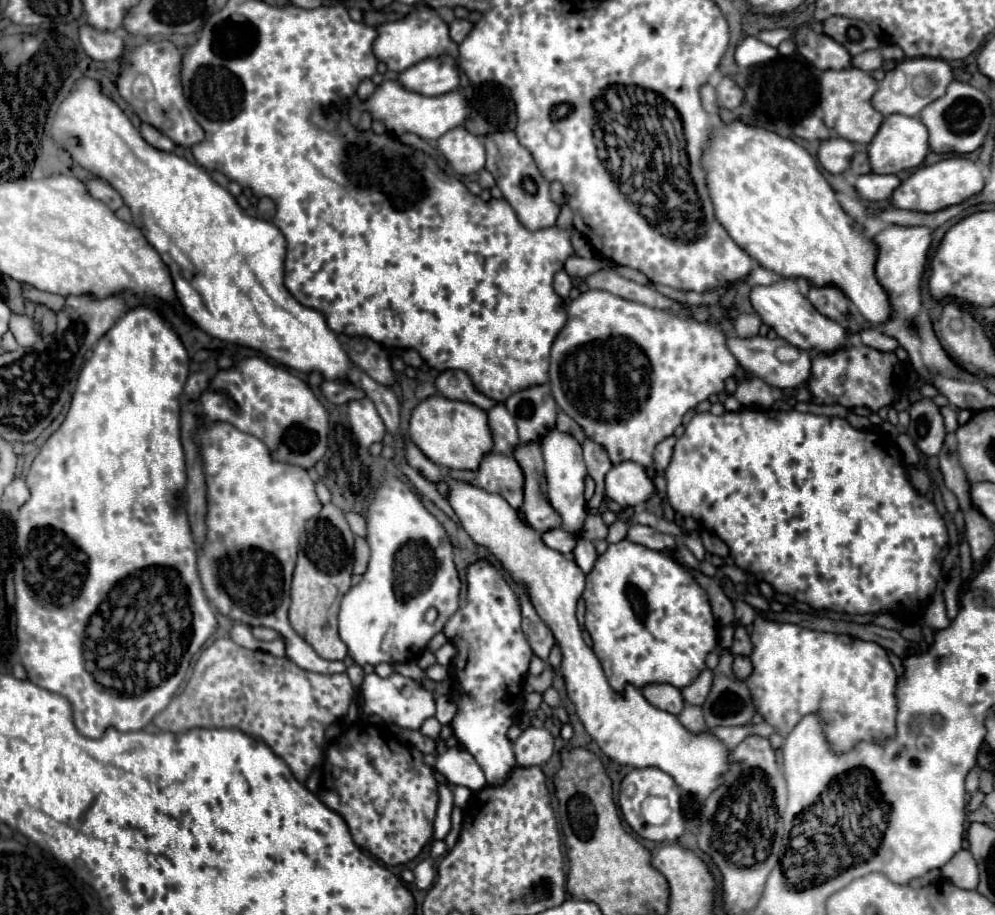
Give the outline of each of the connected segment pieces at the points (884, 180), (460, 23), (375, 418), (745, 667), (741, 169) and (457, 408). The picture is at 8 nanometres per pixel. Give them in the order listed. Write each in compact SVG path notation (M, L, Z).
M861 175L855 183L855 189L865 201L883 201L901 181L895 175Z
M455 19L455 21L449 25L451 39L453 39L455 43L461 43L461 41L467 37L467 33L469 33L471 29L473 29L473 23L467 21L467 19Z
M367 397L349 403L349 425L361 447L383 441L385 423L381 421L373 401L369 401Z
M735 657L735 661L733 661L733 673L737 673L737 677L745 679L745 677L749 677L751 671L753 671L753 665L751 665L749 657Z
M735 119L729 125L721 123L721 127L715 129L705 153L701 155L701 167L705 169L705 181L717 221L727 229L729 237L733 237L733 241L759 265L775 271L779 277L805 277L817 287L841 287L857 311L873 325L889 319L889 297L873 273L877 247L871 239L861 235L853 219L841 209L833 187L817 169L815 159L801 145L763 127L753 127Z
M431 395L421 401L409 421L409 437L439 467L445 469L477 469L481 457L493 449L493 433L485 425L485 411L467 401L453 401L443 395Z

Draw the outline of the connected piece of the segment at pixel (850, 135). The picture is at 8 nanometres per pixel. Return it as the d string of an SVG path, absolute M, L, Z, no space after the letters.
M851 67L841 71L835 69L823 71L823 75L819 77L819 95L821 95L823 121L831 129L831 133L847 141L867 145L875 137L883 121L883 115L875 111L871 105L871 97L875 91L877 91L877 81L869 73L863 73L861 69Z

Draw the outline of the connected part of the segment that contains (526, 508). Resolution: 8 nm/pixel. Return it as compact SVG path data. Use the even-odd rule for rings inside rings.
M521 443L515 449L515 459L525 473L523 513L527 523L537 533L547 533L561 527L559 513L549 505L549 499L545 497L545 463L539 443Z

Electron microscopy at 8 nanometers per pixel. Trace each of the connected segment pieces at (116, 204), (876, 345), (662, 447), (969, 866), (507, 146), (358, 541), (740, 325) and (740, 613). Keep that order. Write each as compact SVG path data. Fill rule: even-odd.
M91 179L91 181L87 181L85 185L87 185L89 193L91 193L95 199L103 201L105 205L109 205L109 209L117 211L119 207L123 207L121 195L119 195L107 181L103 181L103 179Z
M863 329L861 331L861 341L873 349L879 349L879 351L895 351L899 347L897 339L885 335L885 333L879 333L875 329Z
M667 437L665 441L661 441L657 445L657 449L653 451L653 463L657 467L657 471L665 471L667 465L669 465L669 457L671 457L671 451L673 451L673 445L675 445L675 437Z
M961 849L943 869L943 877L949 879L953 885L961 889L975 889L977 887L977 861L967 849Z
M495 131L481 137L487 153L485 169L495 177L497 187L501 189L503 197L513 205L513 211L517 213L517 219L527 229L545 229L553 227L555 219L559 215L559 205L555 205L549 197L549 181L541 177L531 153L517 141L513 131Z
M355 537L355 567L353 573L363 575L369 563L369 545L363 537Z
M741 313L739 317L733 319L733 327L739 337L755 337L759 333L761 323L763 321L757 313Z
M737 601L735 603L735 619L741 623L741 625L751 625L753 623L753 619L755 619L755 615L757 615L757 611L751 607L751 605L747 605L745 601Z

